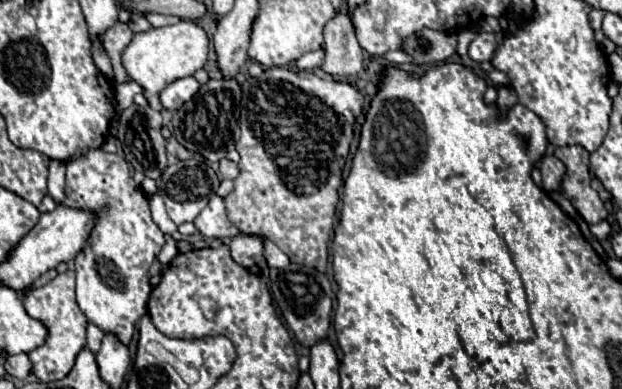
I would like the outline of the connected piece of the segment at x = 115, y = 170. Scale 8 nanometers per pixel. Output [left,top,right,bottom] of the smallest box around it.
[63,148,165,344]

